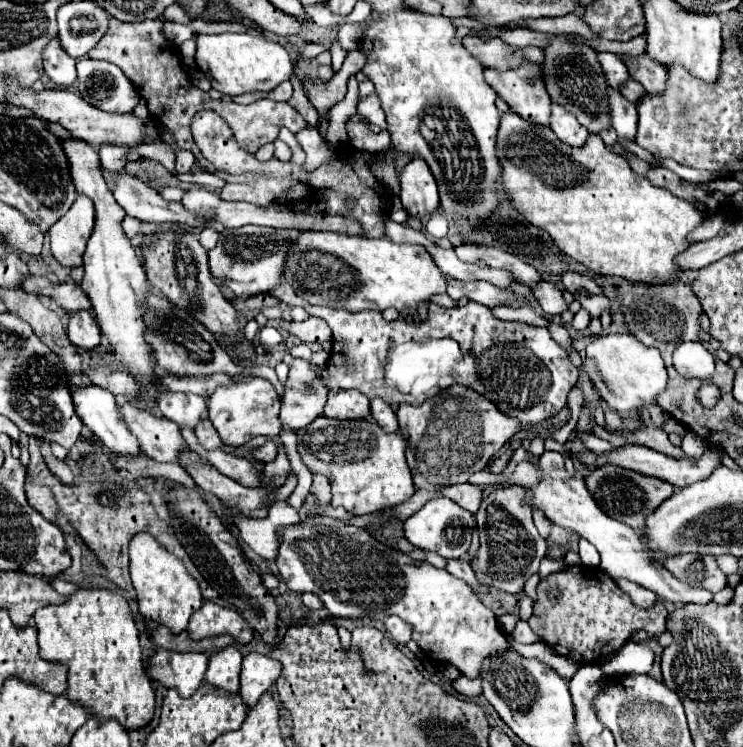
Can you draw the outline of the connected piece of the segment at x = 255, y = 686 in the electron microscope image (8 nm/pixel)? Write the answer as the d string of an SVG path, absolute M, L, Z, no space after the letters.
M248 653L242 661L240 673L240 695L248 707L258 703L262 691L274 687L276 679L280 677L282 665L270 655L264 653Z

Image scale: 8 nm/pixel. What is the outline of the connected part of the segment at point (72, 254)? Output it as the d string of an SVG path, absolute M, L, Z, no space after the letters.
M78 195L68 213L50 227L54 257L66 267L82 265L86 241L94 229L94 205L86 195Z

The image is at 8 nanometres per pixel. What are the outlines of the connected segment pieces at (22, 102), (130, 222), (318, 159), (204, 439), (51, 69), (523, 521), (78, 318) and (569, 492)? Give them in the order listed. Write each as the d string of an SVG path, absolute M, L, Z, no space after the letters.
M16 83L8 85L8 103L18 107L28 107L34 111L36 117L52 123L60 123L66 127L76 139L82 139L86 143L92 143L94 147L102 143L118 143L118 145L136 145L144 137L144 123L136 119L132 113L118 115L118 113L106 113L90 103L86 103L78 93L72 93L68 89L44 89L40 93L32 89L20 89Z
M130 215L124 217L124 223L122 223L122 229L124 233L128 235L128 239L132 239L134 235L154 233L157 229L157 225L148 222L142 222L140 219L132 219Z
M304 127L302 133L296 133L296 141L302 145L302 149L304 149L304 153L306 153L304 167L306 167L308 171L312 171L312 169L316 169L318 165L326 163L326 161L332 159L334 153L336 153L334 147L328 145L328 143L320 137L318 129L314 129L314 127Z
M206 419L204 423L200 423L196 429L194 429L194 433L196 433L196 437L198 437L198 441L200 441L200 445L204 447L204 449L222 449L222 451L226 451L228 447L226 447L226 443L222 443L222 439L220 439L220 435L214 431L214 427L212 427L212 423Z
M52 39L44 49L44 73L58 85L58 87L72 87L76 81L76 59L66 55L60 49L58 39Z
M514 485L488 495L476 513L476 523L480 531L480 551L474 565L480 565L480 583L494 585L508 593L518 593L524 587L524 581L538 571L538 565L548 549L546 541L532 523L526 489Z
M74 311L68 315L68 337L74 345L92 351L100 343L100 329L90 311Z
M544 451L540 455L538 467L544 471L544 479L532 489L530 505L536 505L538 509L542 509L542 513L550 521L558 523L560 527L574 531L576 535L588 539L600 553L600 559L602 559L600 569L606 571L612 579L624 577L636 585L642 585L642 587L654 591L658 599L666 599L676 605L712 601L712 593L708 593L706 589L690 587L690 585L682 583L680 579L676 579L674 575L670 575L670 571L666 571L664 563L656 561L650 555L650 549L644 545L642 537L630 525L604 515L600 511L600 507L594 503L594 499L590 497L590 493L584 485L584 477L580 473L576 473L576 475L566 473L564 459L558 451Z

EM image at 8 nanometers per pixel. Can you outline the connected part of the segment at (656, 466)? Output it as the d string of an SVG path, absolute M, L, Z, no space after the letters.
M624 445L624 447L618 447L616 451L612 451L610 455L606 457L598 457L594 455L592 451L588 451L586 455L582 455L582 461L588 463L588 465L604 465L604 463L614 463L614 465L620 465L624 469L632 469L632 471L638 471L638 473L644 473L644 475L650 475L650 477L658 477L658 479L664 479L676 487L686 487L686 485L692 485L696 481L702 481L706 477L712 475L712 471L716 467L722 465L722 451L718 451L718 447L706 447L704 455L702 457L670 457L670 455L664 455L664 453L658 453L654 449L648 449L648 447L642 447L642 445Z

